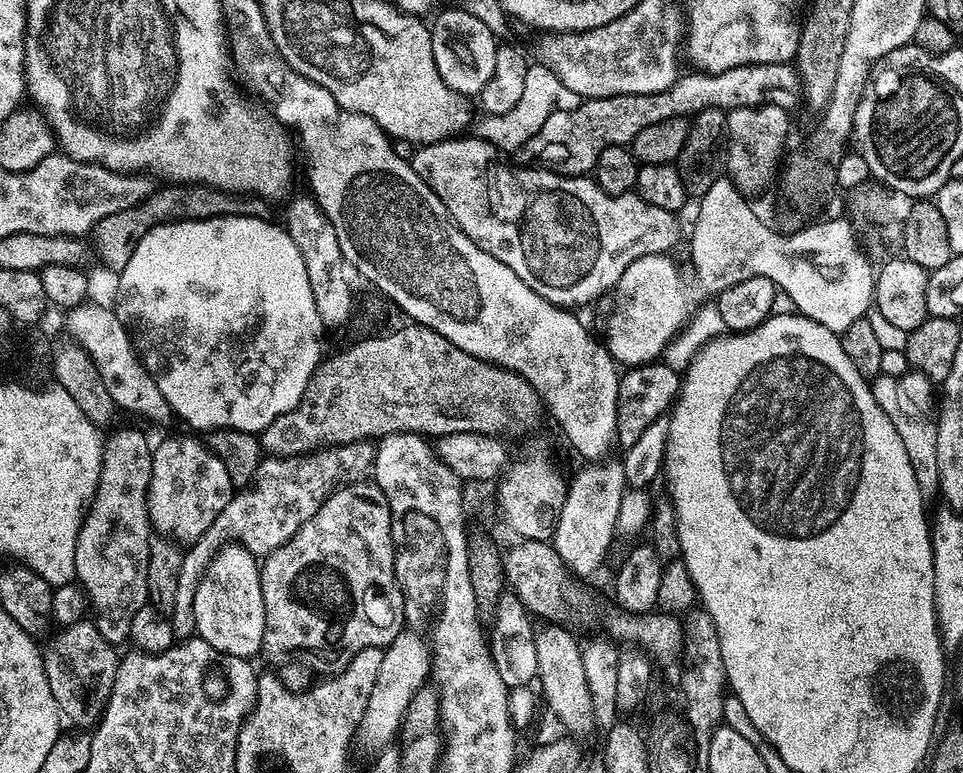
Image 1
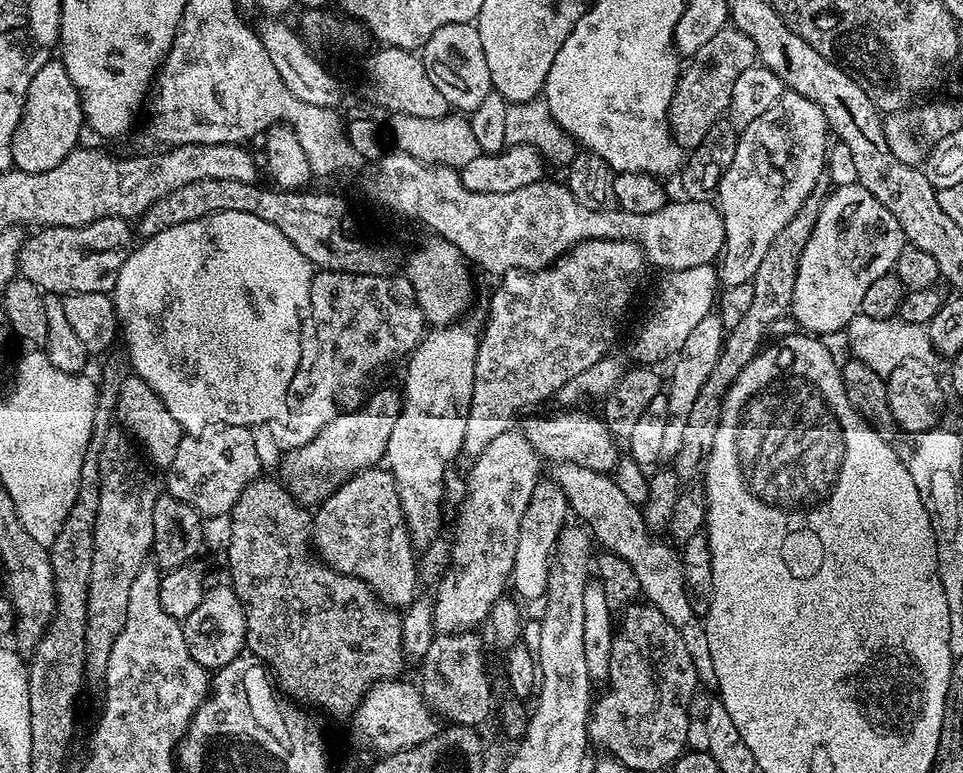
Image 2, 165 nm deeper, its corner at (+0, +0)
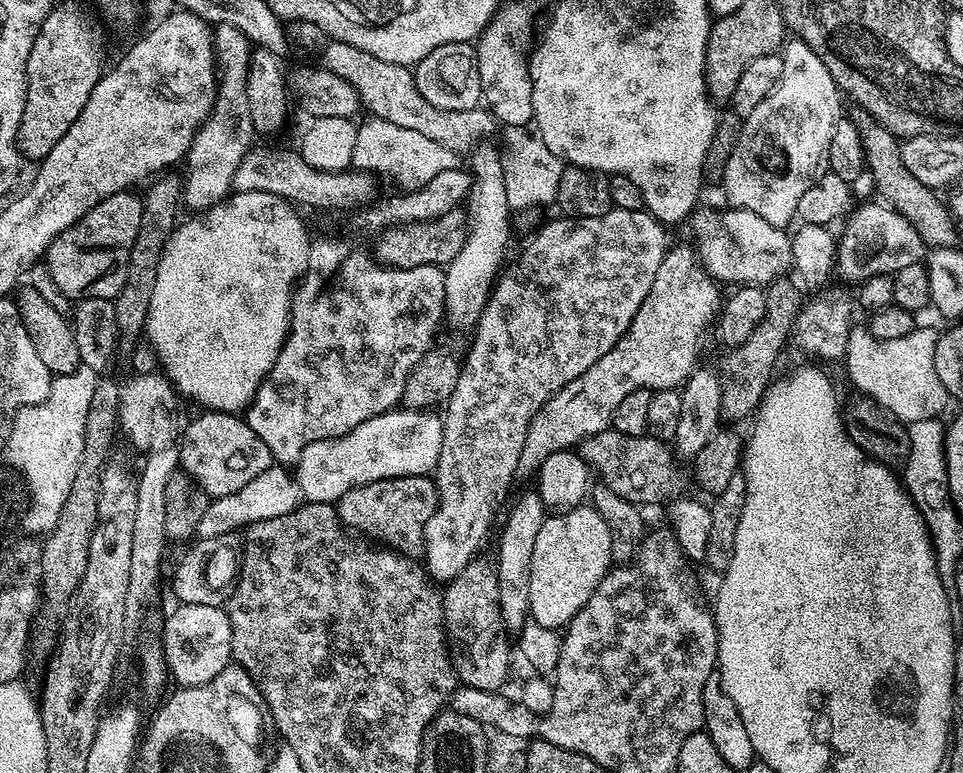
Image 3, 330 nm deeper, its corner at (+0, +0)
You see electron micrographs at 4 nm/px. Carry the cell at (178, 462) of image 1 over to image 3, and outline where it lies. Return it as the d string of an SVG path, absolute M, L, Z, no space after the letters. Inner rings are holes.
M211 410L199 414L201 416L194 417L185 428L183 425L178 440L179 467L196 479L209 498L234 494L234 490L242 490L246 482L273 467L274 461L266 442L262 442L262 438L258 438L239 415Z

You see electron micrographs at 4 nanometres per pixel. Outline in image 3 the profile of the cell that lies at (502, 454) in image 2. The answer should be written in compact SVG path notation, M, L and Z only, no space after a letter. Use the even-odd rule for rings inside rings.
M684 244L678 245L677 248L676 245L669 247L662 258L662 266L658 266L658 274L654 274L654 284L650 286L646 300L642 302L642 306L638 306L638 314L634 314L630 326L620 340L609 352L602 354L602 358L598 358L598 362L594 362L594 366L590 366L586 374L574 378L574 382L562 386L562 390L554 393L531 420L520 459L521 469L537 469L550 454L573 449L585 438L607 431L611 427L614 410L618 410L626 394L634 394L634 390L639 388L679 389L692 373L692 369L697 367L696 351L700 348L700 339L707 328L709 331L719 313L722 303L720 288L721 285L712 279L700 263L695 247L688 245L687 248Z

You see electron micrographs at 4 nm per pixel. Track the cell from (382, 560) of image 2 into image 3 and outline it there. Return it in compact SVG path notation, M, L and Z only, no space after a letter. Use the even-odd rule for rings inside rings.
M431 475L403 476L402 478L386 478L378 482L370 482L366 486L354 486L350 490L346 490L346 494L342 494L340 500L335 501L334 507L345 528L353 533L363 534L365 537L391 548L394 552L401 552L404 556L420 558L424 554L426 522L430 522L430 518L436 513L439 501L440 495L436 493L436 481Z

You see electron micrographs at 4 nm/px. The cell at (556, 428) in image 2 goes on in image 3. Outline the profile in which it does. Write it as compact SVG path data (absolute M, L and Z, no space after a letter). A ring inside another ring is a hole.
M607 430L585 438L578 445L578 451L589 469L595 475L596 472L600 475L597 477L603 484L610 486L614 494L622 494L622 498L626 498L632 504L664 506L685 495L684 472L680 469L681 461L677 453L665 441L658 440L654 436L647 434L631 436L615 430Z

